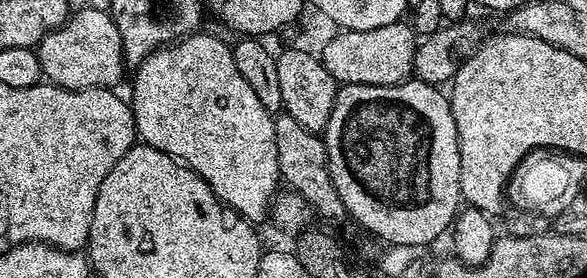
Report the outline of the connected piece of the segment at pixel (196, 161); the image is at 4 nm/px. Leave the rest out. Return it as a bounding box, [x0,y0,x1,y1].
[129,31,281,223]

